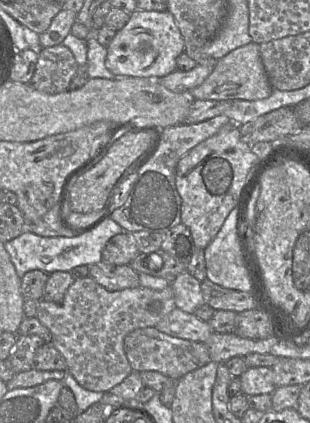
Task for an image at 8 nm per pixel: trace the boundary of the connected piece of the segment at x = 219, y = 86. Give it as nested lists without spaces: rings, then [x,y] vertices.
[[[250,42],[242,47],[236,48],[229,52],[224,57],[220,58],[214,63],[214,68],[211,74],[205,79],[205,81],[198,87],[192,89],[189,92],[183,92],[190,94],[195,100],[212,100],[212,101],[233,101],[233,100],[246,100],[255,101],[269,97],[274,89],[272,88],[264,65],[259,53],[259,44]]]

